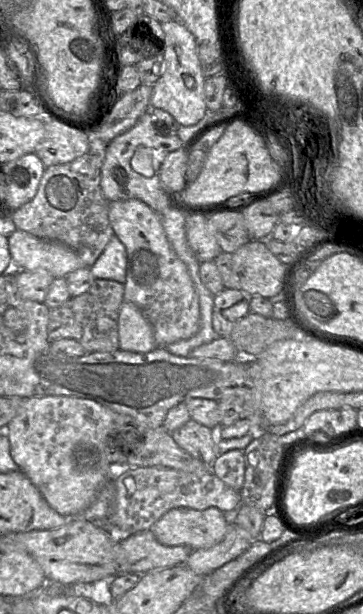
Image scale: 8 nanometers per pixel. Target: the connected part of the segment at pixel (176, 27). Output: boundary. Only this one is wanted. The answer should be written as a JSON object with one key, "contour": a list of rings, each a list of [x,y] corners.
{"contour":[[[181,22],[161,23],[165,34],[163,57],[165,71],[153,85],[150,108],[168,112],[181,126],[192,126],[206,114],[204,101],[205,77],[197,55],[197,41]]]}

